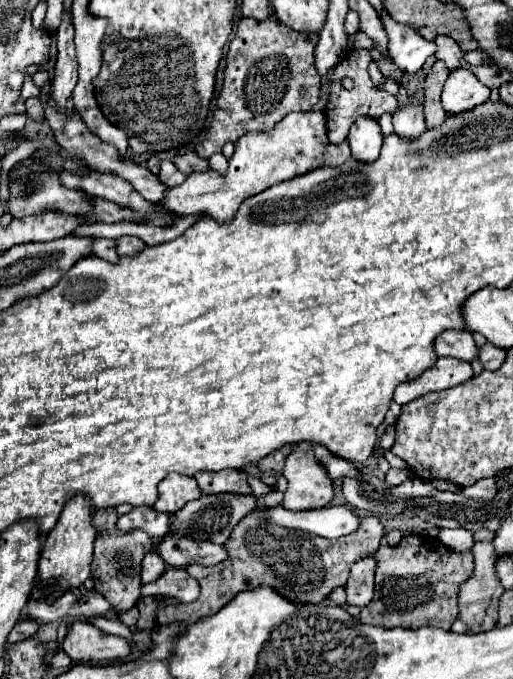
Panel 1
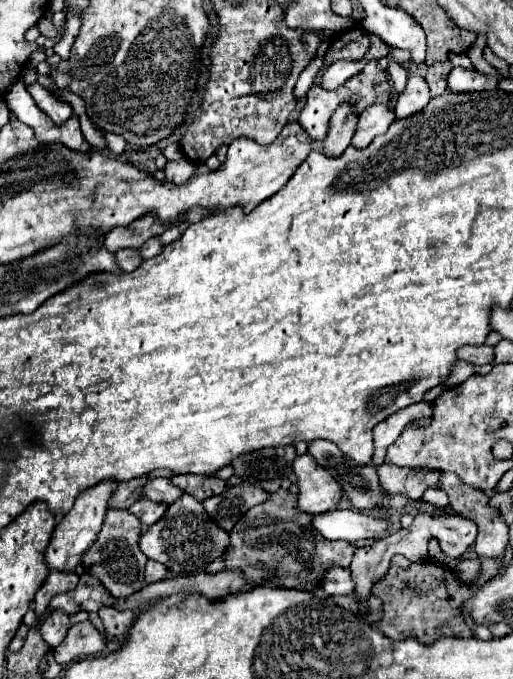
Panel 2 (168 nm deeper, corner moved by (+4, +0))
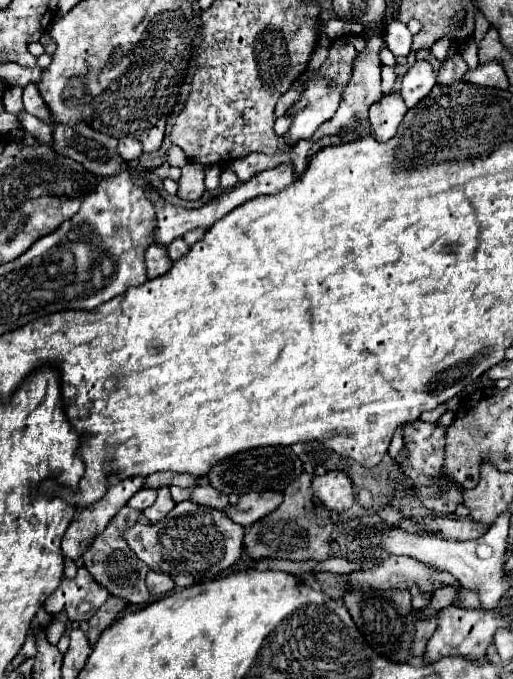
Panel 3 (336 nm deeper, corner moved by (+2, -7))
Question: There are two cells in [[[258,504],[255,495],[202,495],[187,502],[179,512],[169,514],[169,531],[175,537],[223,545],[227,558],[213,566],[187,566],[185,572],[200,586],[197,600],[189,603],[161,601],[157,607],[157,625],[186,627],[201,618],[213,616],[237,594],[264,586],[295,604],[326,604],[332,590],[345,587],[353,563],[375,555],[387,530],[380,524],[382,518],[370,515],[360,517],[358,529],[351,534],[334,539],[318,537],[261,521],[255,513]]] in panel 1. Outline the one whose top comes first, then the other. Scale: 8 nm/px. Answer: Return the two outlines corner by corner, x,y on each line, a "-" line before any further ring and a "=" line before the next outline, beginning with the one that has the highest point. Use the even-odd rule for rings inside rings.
231,493
202,495
197,500
187,502
179,512
169,514
169,531
173,532
175,537
187,537
196,541
224,545
236,524
247,514
255,511
258,504
255,495
=
253,511
232,529
223,545
227,550
224,561
208,567
191,564
185,568
185,572
197,580
199,596
189,603
161,601
157,607
157,625
178,624
186,627
201,618
213,616
237,594
264,586
274,589
282,598
295,604
326,604
332,590
345,587
353,563
375,555
381,546
380,539
387,528
382,528
380,521
383,521
382,518
374,515
362,516
354,532
330,539
267,524

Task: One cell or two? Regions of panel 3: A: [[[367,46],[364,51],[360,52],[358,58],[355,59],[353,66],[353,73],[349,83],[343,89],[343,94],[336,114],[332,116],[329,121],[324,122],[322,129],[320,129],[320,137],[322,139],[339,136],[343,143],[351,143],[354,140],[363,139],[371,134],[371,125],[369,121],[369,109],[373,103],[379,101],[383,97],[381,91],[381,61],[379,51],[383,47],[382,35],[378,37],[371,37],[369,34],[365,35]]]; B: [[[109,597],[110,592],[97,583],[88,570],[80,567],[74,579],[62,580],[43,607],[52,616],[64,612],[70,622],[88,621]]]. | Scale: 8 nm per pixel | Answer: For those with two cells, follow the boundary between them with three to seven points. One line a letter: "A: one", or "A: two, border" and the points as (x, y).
A: one
B: one

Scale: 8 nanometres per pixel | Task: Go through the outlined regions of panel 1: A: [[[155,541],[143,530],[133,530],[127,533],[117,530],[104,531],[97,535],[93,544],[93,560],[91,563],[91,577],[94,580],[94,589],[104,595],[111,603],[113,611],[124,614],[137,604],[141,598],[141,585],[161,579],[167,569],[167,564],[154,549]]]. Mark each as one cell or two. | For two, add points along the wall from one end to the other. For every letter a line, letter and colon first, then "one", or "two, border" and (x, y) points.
A: two, border (153, 548), (143, 556), (140, 563), (139, 576), (143, 582)

